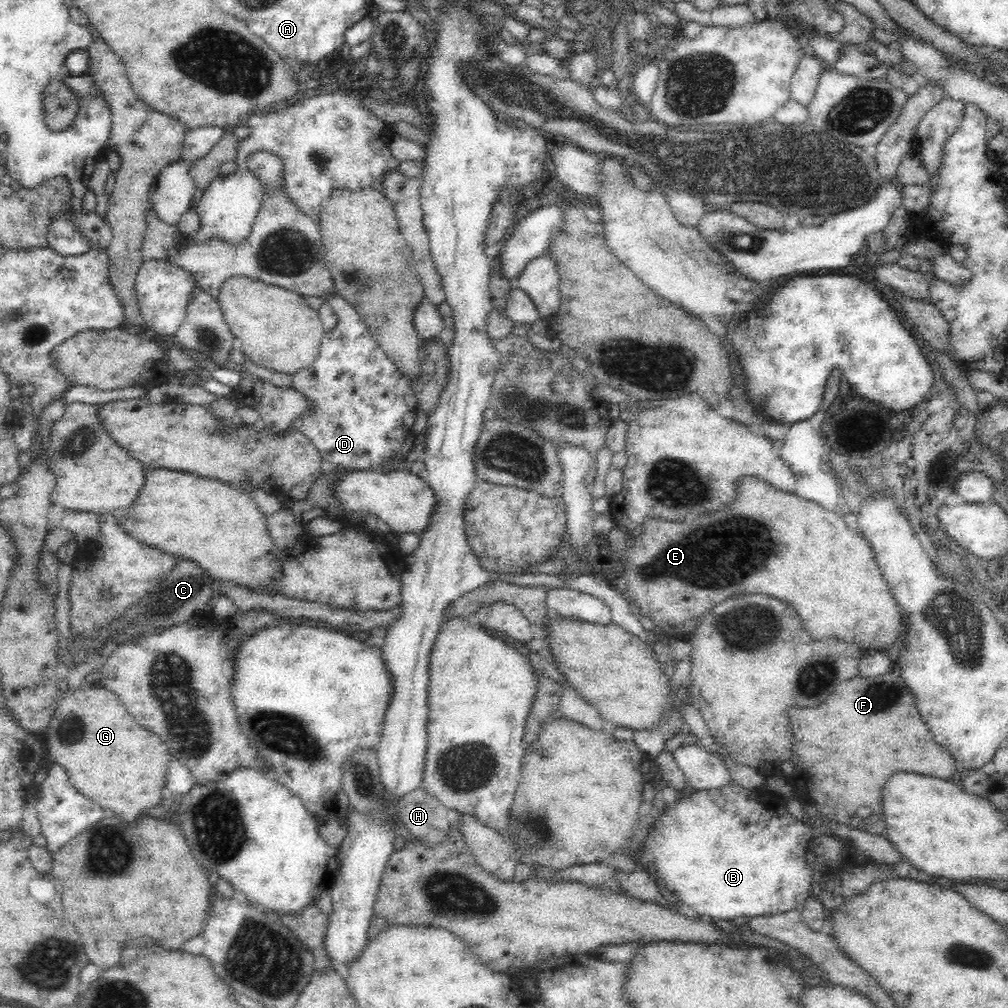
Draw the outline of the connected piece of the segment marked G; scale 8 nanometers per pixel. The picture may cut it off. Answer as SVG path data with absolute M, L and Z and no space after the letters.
M85 683L80 689L68 692L62 686L57 698L57 715L49 722L46 743L48 758L66 769L71 785L104 810L112 810L120 820L136 822L144 814L142 810L154 808L162 802L162 789L171 760L168 747L156 734L144 730L140 724L136 726L118 695L108 689Z

